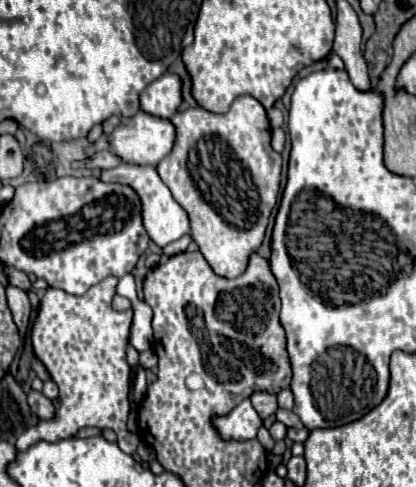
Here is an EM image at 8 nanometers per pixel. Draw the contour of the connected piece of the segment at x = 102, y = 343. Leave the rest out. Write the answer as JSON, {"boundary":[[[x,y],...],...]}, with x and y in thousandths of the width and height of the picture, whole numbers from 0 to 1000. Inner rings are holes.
{"boundary":[[[262,567],[200,608],[113,591],[75,674],[75,706],[142,797],[142,838],[123,862],[94,862],[94,871],[60,883],[41,899],[41,924],[60,924],[60,916],[99,899],[137,908],[137,899],[161,899],[204,875],[262,879],[281,891],[281,912],[296,928],[320,932],[329,924],[334,899],[305,883],[310,747],[300,739],[320,637],[281,641],[267,632],[276,587],[281,571]]]}

